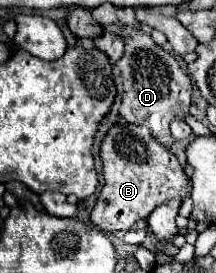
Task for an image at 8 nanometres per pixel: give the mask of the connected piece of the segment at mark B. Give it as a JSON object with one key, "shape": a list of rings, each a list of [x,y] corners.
{"shape":[[[111,125],[111,129],[105,133],[103,143],[99,147],[101,163],[103,163],[103,179],[105,185],[101,193],[97,195],[97,203],[91,209],[89,221],[101,229],[101,231],[129,231],[139,219],[145,219],[153,207],[169,201],[169,199],[183,199],[187,197],[187,187],[189,187],[189,177],[185,175],[179,159],[173,155],[173,151],[165,145],[161,145],[147,127],[143,125]]]}

